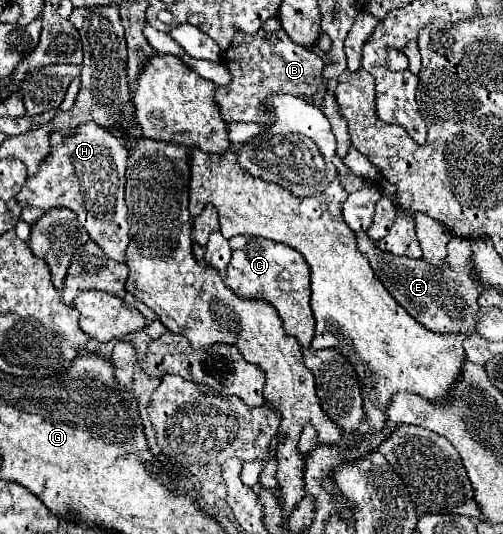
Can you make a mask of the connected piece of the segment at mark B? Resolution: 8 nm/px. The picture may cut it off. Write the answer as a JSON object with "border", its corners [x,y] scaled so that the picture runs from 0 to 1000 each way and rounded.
{"border":[[[557,52],[551,58],[531,60],[523,54],[503,66],[471,62],[447,96],[451,129],[459,133],[463,148],[459,159],[447,159],[443,167],[431,167],[427,193],[435,197],[439,219],[447,227],[515,227],[515,212],[523,208],[519,189],[523,182],[535,182],[539,170],[555,174],[579,174],[579,178],[610,178],[626,182],[638,167],[642,144],[642,110],[626,103],[618,92],[606,92],[598,84],[586,84],[571,62]]]}

